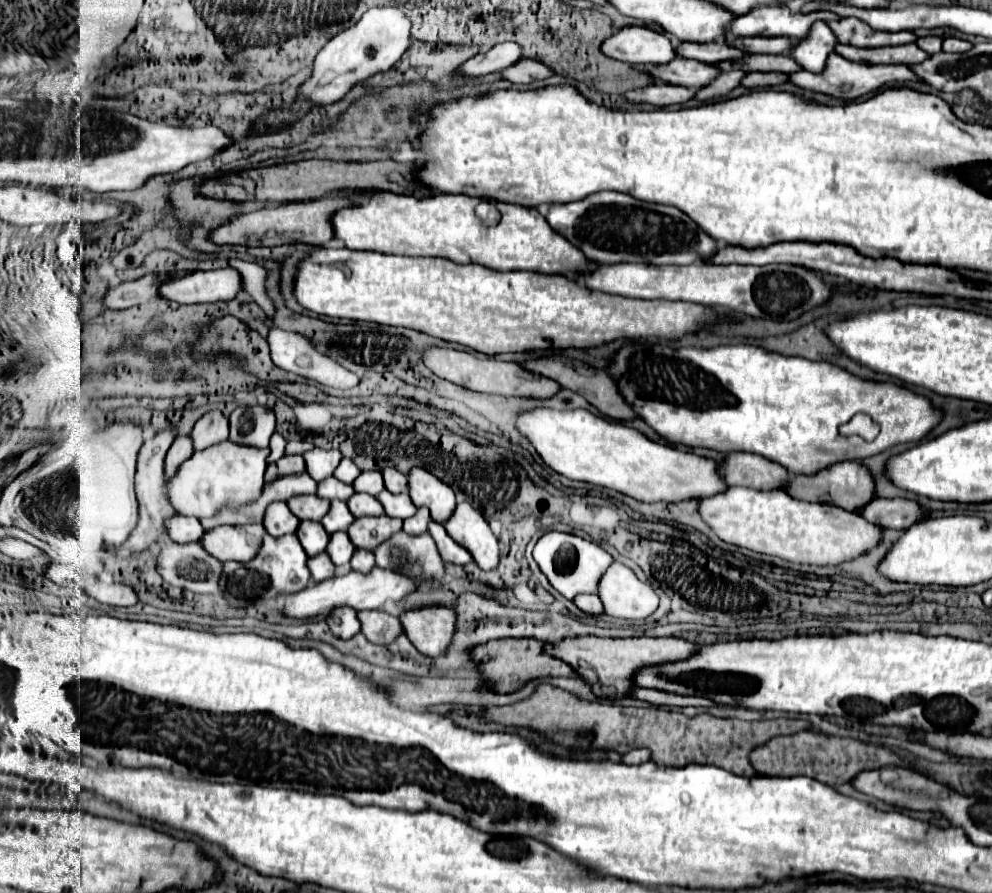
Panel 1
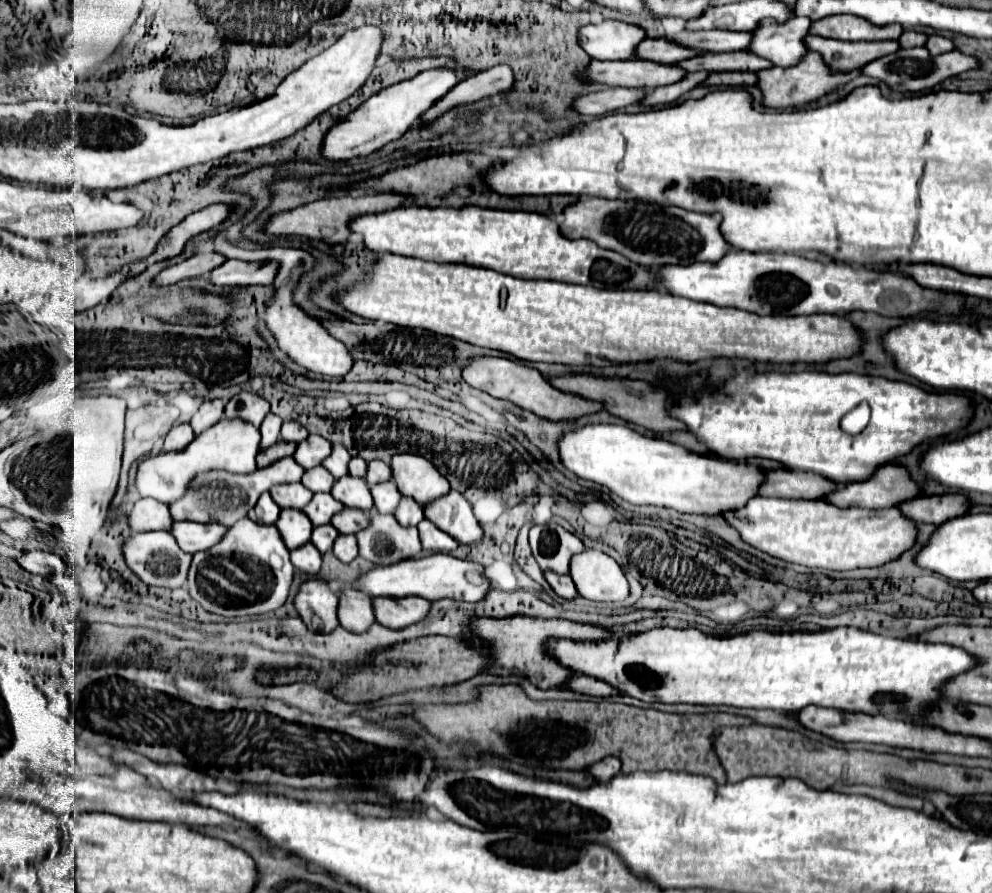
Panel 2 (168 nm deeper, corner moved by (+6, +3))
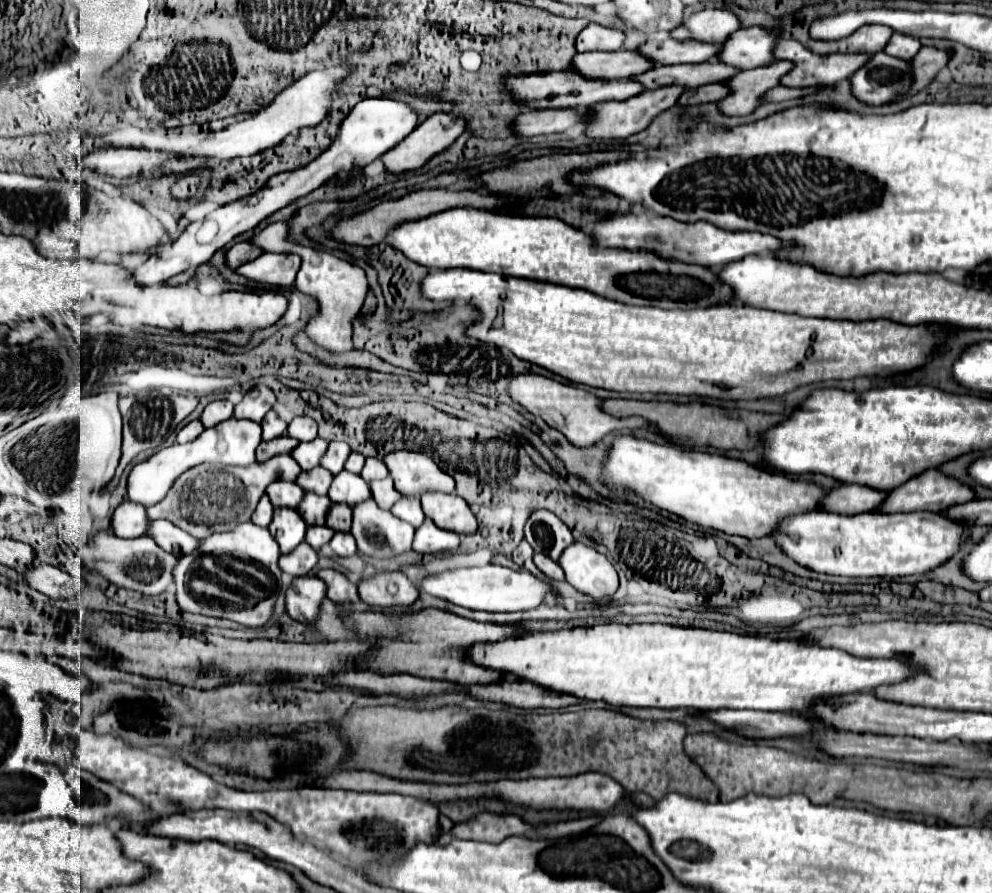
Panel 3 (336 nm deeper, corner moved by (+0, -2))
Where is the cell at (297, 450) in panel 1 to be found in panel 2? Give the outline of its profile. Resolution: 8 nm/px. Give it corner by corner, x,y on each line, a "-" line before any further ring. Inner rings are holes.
287,420
287,422
283,422
283,426
281,426
281,438
287,440
287,442
301,442
301,440
305,440
307,436
309,436
307,428
301,426
301,424
295,422
295,420

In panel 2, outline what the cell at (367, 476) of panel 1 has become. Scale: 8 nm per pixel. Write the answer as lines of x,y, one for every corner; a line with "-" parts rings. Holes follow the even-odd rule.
351,458
349,460
349,474
357,478
365,478
367,472
367,462
363,458

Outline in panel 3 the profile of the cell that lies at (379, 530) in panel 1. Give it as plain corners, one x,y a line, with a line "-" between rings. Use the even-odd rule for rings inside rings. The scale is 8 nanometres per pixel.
343,505
331,507
331,515
327,515
327,527
331,527
333,531
349,531
351,523
353,523
351,507

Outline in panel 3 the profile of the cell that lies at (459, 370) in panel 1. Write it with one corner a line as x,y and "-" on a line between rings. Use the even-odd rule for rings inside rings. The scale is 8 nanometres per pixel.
521,373
521,375
513,375
511,383
507,387
507,393
511,395
511,399
515,403
519,403
521,407
525,407
529,413
541,417
547,425
551,425
553,429
559,429
573,445
585,447
585,445
593,445
599,439
603,439
609,431
617,431
617,429
635,429
635,427
645,427
647,423
641,417
611,417
607,413
603,413
599,409
599,397
575,389
571,385
559,383
555,379
543,377
543,375
535,375
535,373

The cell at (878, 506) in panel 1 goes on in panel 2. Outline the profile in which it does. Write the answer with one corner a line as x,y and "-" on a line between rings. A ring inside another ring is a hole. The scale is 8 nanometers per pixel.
953,492
953,494
933,494
933,496
919,496
909,502
899,504
897,508
915,522
925,524
943,524
947,520
959,518
967,514
971,502
967,494

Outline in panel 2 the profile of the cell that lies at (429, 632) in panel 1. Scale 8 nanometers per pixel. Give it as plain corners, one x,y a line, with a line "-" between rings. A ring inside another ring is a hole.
419,596
409,598
373,598
375,620
387,628
403,628
427,616
431,602

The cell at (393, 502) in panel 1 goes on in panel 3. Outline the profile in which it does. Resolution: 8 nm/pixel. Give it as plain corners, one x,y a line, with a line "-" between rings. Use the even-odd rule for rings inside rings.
391,477
371,483
371,491
373,491
373,499
377,501
377,505
381,509
385,509
385,511
389,511
401,499
401,493
393,487
393,479

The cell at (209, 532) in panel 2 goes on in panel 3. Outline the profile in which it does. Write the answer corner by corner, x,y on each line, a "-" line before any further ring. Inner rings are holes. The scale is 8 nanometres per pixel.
153,521
151,523
151,533
147,533
155,539
155,543
159,543
159,547
163,547
169,553
177,553
179,555
189,555
195,549
199,549
201,539
189,535
187,531
175,527
169,521

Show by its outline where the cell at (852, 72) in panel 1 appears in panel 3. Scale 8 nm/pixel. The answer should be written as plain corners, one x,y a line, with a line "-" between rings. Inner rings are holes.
789,61
773,63
771,67
759,67
739,71
731,83
731,95
719,101
725,115
751,115
763,101
763,95
779,85
779,77
785,77
795,65

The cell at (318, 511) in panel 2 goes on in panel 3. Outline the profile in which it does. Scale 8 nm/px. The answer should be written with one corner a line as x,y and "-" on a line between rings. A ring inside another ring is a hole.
307,493
307,499
303,499
303,507
299,507
299,513
309,525
325,525
331,505
331,499

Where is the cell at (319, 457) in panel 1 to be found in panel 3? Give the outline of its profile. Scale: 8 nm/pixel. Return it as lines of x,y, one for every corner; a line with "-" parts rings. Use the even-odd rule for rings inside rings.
315,437
313,441
299,443
295,451
291,451
291,457
301,465
301,469
309,471
321,463
321,457
325,455
327,447
329,447
327,441
323,441
321,437

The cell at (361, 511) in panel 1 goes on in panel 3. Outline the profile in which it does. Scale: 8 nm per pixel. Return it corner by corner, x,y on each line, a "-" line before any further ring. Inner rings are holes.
341,471
339,475
333,477
331,489
329,489
329,499
333,503
345,503
349,507
355,507
363,501
369,501
371,489
369,485
361,479
361,475
351,475
349,471

